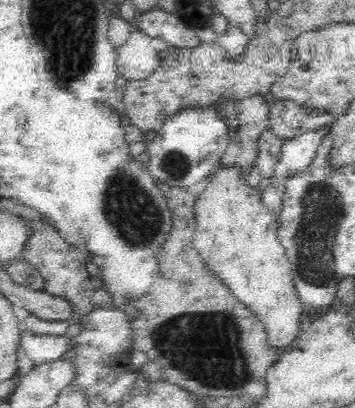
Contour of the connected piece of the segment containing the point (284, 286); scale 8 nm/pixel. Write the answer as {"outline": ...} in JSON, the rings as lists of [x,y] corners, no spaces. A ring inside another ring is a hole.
{"outline":[[[217,168],[204,183],[197,189],[195,202],[195,216],[197,219],[194,233],[194,246],[204,258],[206,266],[214,272],[215,276],[224,282],[230,292],[246,304],[258,320],[264,322],[266,331],[266,344],[283,354],[299,338],[301,333],[302,313],[307,308],[302,302],[294,286],[291,264],[286,257],[286,249],[279,241],[275,215],[270,213],[263,205],[258,188],[246,186],[240,179],[240,170],[237,168]]]}

